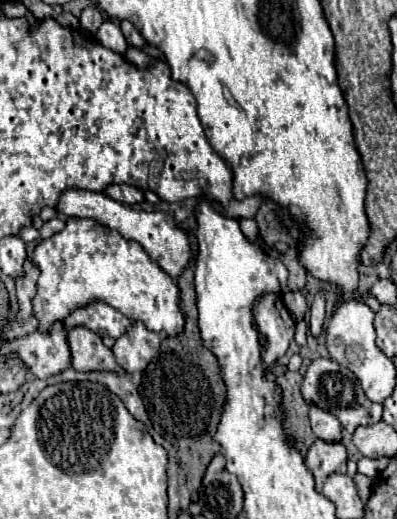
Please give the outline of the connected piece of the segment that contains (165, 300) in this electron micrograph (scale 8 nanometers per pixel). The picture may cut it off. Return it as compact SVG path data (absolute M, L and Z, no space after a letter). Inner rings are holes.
M69 218L61 232L35 246L31 260L41 272L37 296L33 298L33 316L39 322L39 332L47 332L73 310L97 300L119 310L133 322L143 322L153 332L175 336L183 330L185 316L179 310L177 284L137 242L125 240L117 230L109 230L95 220Z

